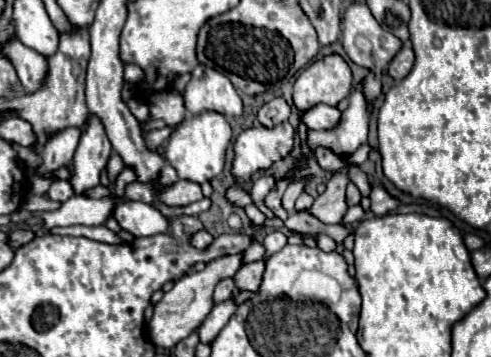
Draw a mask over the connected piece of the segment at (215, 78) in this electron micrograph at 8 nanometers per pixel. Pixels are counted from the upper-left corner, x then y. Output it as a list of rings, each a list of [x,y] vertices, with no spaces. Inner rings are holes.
[[[197,65],[191,73],[191,79],[183,91],[185,107],[191,115],[201,111],[217,111],[221,115],[239,117],[243,111],[243,103],[231,81],[219,71]]]

